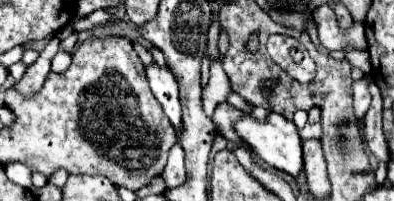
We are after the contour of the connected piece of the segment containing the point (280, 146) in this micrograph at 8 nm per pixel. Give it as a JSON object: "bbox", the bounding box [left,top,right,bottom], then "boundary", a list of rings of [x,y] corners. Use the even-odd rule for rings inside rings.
{"bbox":[235,113,303,177],"boundary":[[[271,113],[265,121],[257,121],[257,119],[245,115],[235,123],[235,131],[239,133],[239,137],[245,143],[249,143],[255,157],[265,161],[267,165],[271,165],[271,167],[275,167],[279,171],[285,171],[291,177],[299,177],[299,173],[303,171],[301,137],[299,137],[299,131],[297,131],[293,121],[287,121],[285,117],[279,117],[279,113]]]}

